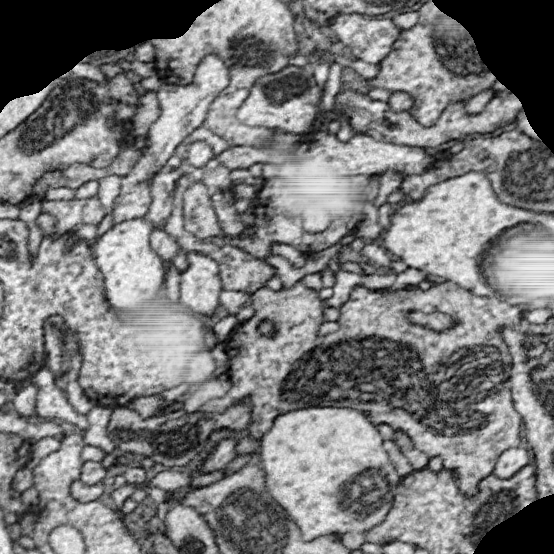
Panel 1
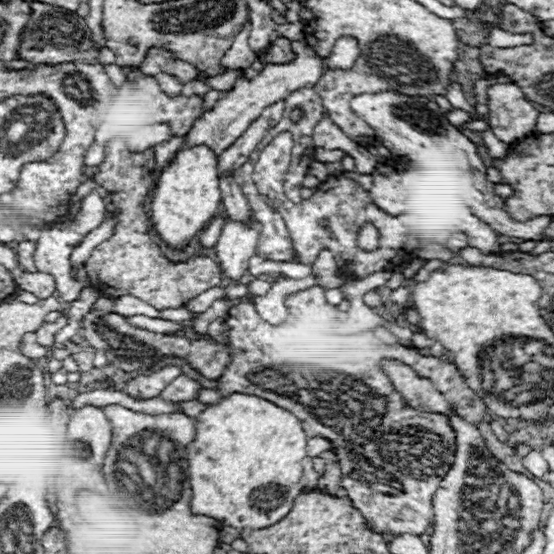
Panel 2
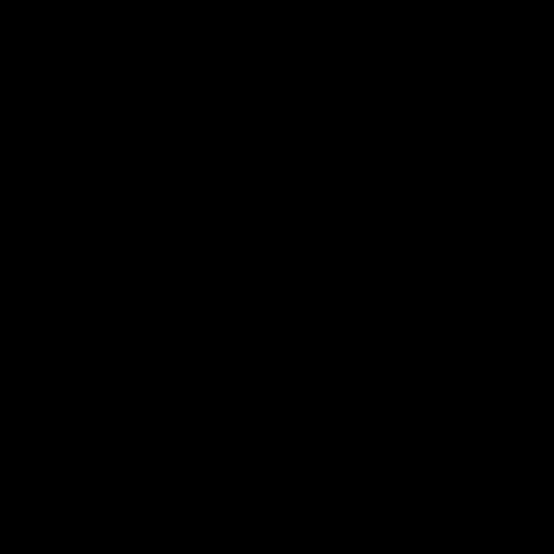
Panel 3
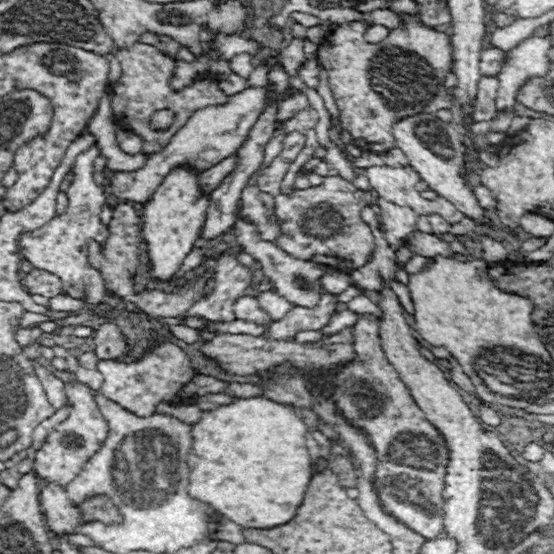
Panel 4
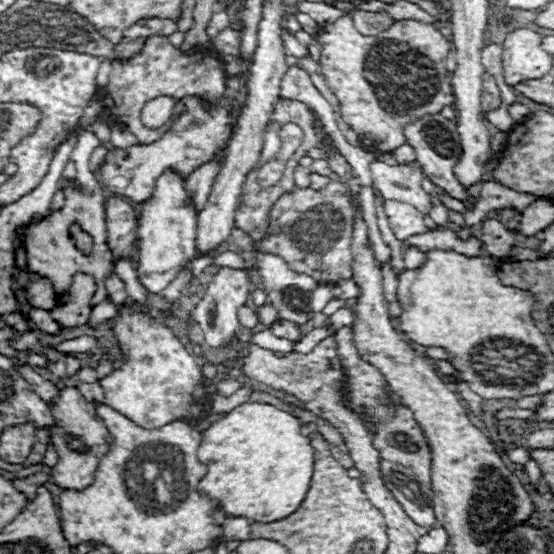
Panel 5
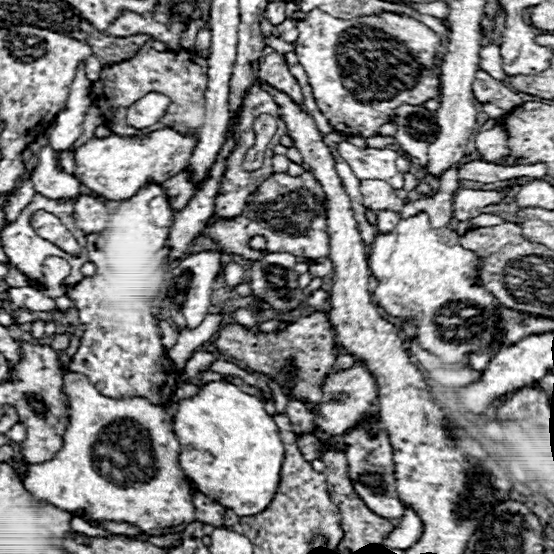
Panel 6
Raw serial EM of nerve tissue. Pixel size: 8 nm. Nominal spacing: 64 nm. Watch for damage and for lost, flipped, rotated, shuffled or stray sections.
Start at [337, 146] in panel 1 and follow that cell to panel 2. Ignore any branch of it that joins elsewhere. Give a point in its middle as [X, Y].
[399, 188]

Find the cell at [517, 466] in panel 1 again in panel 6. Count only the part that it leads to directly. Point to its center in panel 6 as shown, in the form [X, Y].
[405, 536]

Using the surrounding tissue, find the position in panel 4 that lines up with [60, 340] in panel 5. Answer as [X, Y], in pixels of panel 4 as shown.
[65, 326]

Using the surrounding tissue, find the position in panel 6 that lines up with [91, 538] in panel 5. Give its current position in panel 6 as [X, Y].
[57, 513]

